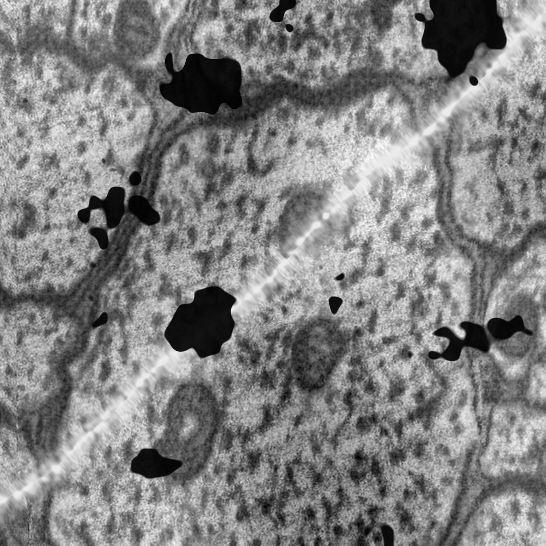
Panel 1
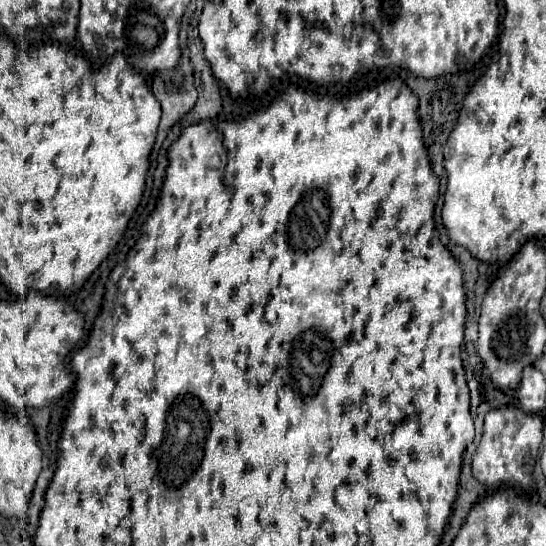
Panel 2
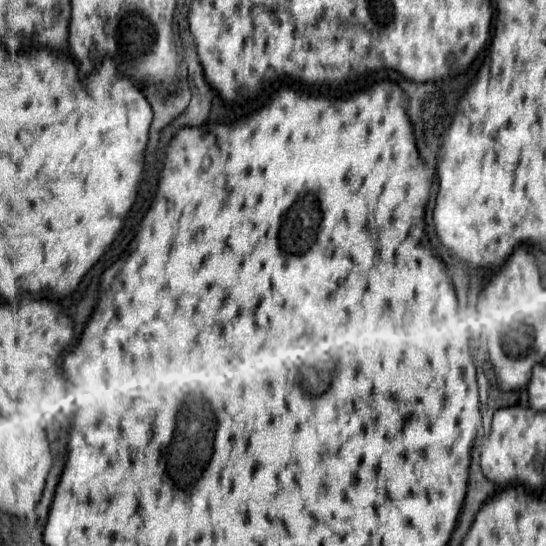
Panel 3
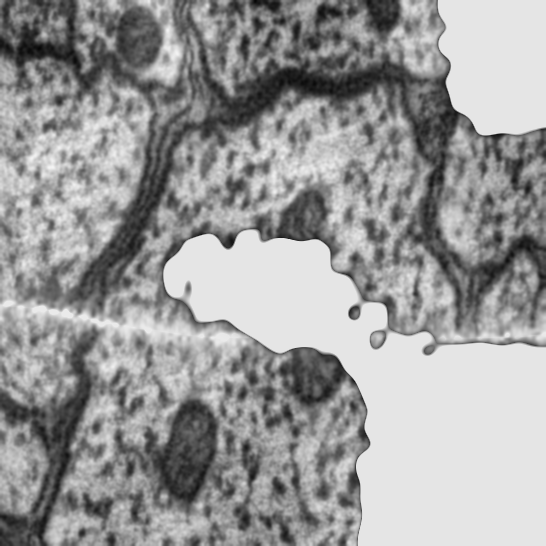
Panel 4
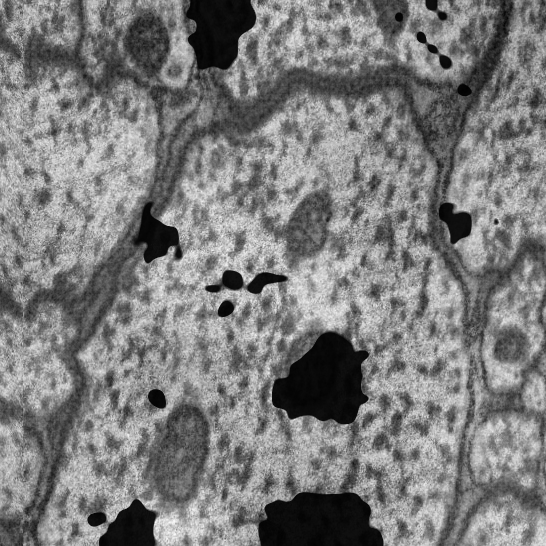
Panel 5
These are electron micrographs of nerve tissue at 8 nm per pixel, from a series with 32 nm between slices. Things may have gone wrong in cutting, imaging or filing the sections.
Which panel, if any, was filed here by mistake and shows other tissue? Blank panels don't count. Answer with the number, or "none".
none

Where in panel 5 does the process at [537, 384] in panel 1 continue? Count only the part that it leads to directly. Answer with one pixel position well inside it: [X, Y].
[534, 394]

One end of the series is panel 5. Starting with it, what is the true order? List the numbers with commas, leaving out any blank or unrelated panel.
5, 4, 3, 2, 1

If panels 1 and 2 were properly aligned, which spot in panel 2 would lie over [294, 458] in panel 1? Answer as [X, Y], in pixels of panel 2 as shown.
[287, 464]

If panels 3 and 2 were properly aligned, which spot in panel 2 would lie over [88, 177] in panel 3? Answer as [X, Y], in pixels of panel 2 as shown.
[97, 175]

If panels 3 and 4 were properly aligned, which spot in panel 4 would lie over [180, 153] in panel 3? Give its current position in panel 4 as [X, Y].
[182, 151]

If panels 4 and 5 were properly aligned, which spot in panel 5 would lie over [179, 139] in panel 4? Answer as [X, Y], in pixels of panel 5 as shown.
[186, 139]

